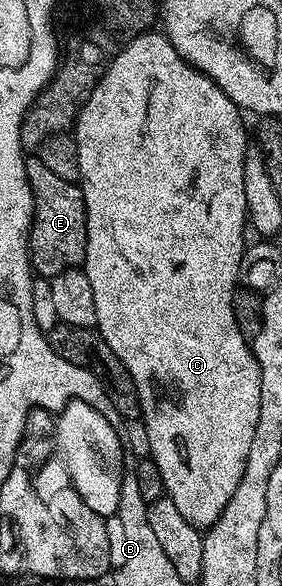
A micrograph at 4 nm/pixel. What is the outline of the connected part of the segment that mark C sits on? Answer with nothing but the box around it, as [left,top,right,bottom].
[71,32,260,532]

